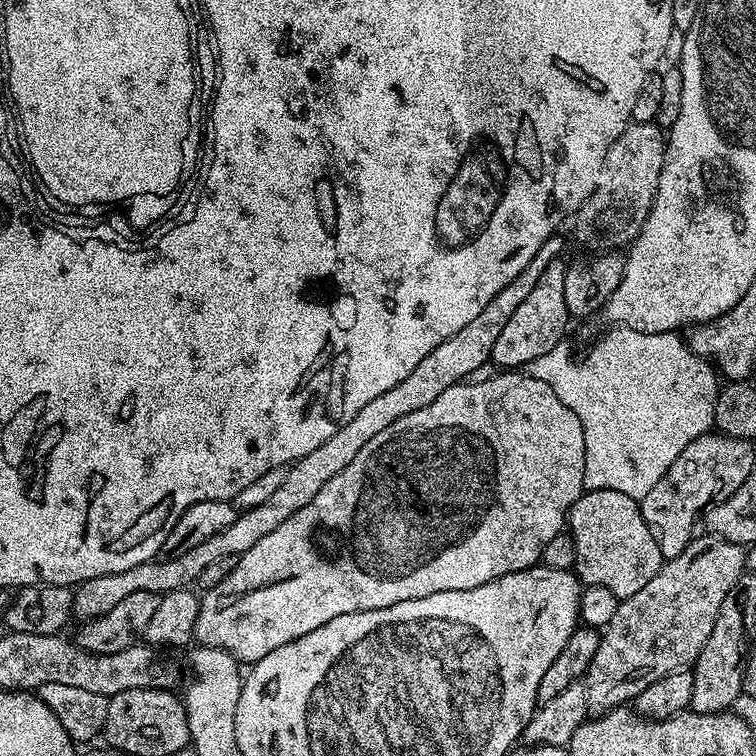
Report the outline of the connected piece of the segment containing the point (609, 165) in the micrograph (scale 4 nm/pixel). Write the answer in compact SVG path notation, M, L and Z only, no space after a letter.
M634 124L622 130L622 134L610 146L598 174L596 190L575 213L576 240L592 250L620 250L631 245L642 230L652 209L658 190L658 178L664 165L666 132L659 124Z

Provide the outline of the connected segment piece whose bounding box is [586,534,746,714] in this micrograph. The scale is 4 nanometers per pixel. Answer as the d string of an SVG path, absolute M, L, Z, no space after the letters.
M711 534L697 535L696 539L672 560L665 560L664 565L638 590L638 594L630 594L621 599L614 618L600 632L598 654L590 662L586 673L587 711L592 714L603 714L612 708L618 708L635 701L646 686L658 682L658 678L666 678L666 674L678 672L695 665L702 646L706 646L706 638L714 630L714 622L718 619L718 610L722 610L722 602L726 594L738 582L738 578L746 571L746 548L743 544L735 544Z

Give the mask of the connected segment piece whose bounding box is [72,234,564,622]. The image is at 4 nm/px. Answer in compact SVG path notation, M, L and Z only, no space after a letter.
M557 234L546 242L542 242L538 254L534 254L534 258L526 262L526 270L522 270L522 274L518 274L514 282L498 290L498 294L494 294L494 298L490 298L490 302L486 302L486 307L475 316L474 322L462 326L458 334L453 334L451 338L446 338L446 342L442 342L442 346L430 350L430 354L426 354L426 358L422 358L422 362L418 362L418 366L414 366L412 373L402 378L398 386L386 390L386 394L374 398L374 402L366 402L366 406L362 406L362 410L358 410L358 414L354 414L350 422L334 430L334 434L330 434L330 438L326 438L322 446L310 450L310 454L287 465L282 486L278 486L278 490L274 490L274 495L266 498L266 502L241 511L234 518L234 522L226 526L226 530L206 538L206 542L193 546L191 550L186 550L186 554L147 560L138 566L130 566L130 570L102 574L102 578L83 580L72 597L73 617L80 622L98 618L106 614L106 610L118 606L122 598L128 597L129 594L138 594L138 590L163 594L195 585L202 570L206 570L211 563L231 556L239 558L262 538L266 538L266 534L282 526L282 522L286 522L290 514L298 514L298 510L302 510L306 502L313 500L318 495L318 490L322 490L322 486L326 486L326 482L334 478L334 474L342 474L342 470L346 470L346 466L354 462L358 450L362 450L362 446L366 446L366 442L370 442L374 434L382 434L382 430L386 430L386 426L394 426L398 418L406 418L406 414L414 414L414 410L422 410L422 406L430 406L430 402L434 402L434 398L438 398L442 390L463 382L466 374L478 370L478 366L491 361L494 342L498 342L498 334L502 334L506 321L514 314L514 310L518 310L518 305L527 298L530 290L534 290L542 270L546 270L550 262L561 259L560 251L564 248L562 236Z

